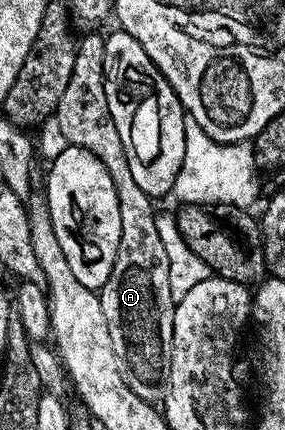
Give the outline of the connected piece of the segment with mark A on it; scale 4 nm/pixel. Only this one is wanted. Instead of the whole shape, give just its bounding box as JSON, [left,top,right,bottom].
[55,33,176,405]

